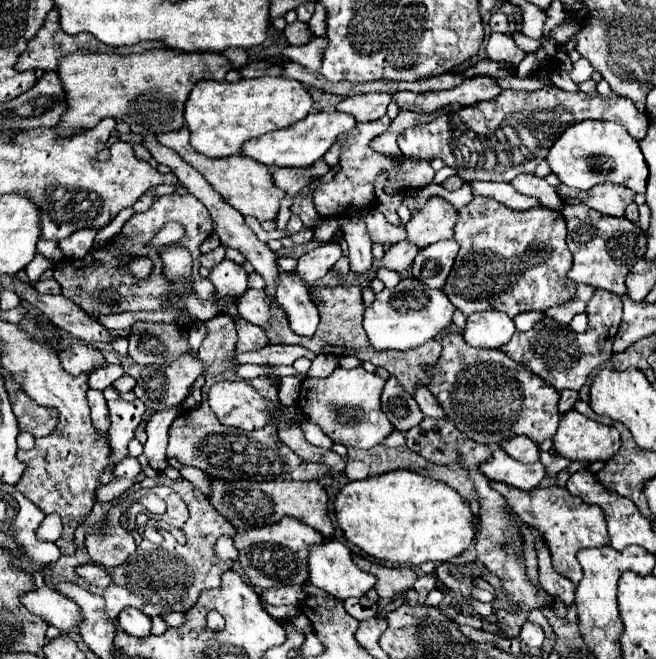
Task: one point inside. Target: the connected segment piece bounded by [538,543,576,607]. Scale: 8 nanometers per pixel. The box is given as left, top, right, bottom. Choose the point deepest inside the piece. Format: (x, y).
(562, 589)

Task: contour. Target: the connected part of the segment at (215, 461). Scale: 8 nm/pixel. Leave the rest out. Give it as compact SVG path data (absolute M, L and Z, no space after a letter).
M202 397L202 403L190 411L180 413L178 419L174 419L174 423L170 425L170 443L168 443L168 457L176 457L180 463L184 465L192 465L198 467L202 471L206 471L210 477L220 477L226 481L272 481L272 479L294 479L294 481L318 481L322 477L328 475L330 467L328 465L320 465L320 463L310 463L300 459L290 447L286 447L278 435L276 435L276 427L274 425L266 425L262 429L256 431L244 431L244 429L232 429L232 427L224 427L218 417L212 413L208 399Z

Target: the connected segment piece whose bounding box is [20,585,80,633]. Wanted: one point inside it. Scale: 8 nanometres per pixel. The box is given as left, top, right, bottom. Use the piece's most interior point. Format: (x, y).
(55, 609)

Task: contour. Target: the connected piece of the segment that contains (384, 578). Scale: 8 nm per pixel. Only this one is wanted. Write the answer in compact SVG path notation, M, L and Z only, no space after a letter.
M354 555L354 561L362 571L368 571L378 579L376 593L382 599L392 599L392 597L412 589L414 581L418 579L416 571L410 567L384 567L380 563L372 563L368 559L362 559L360 555Z

